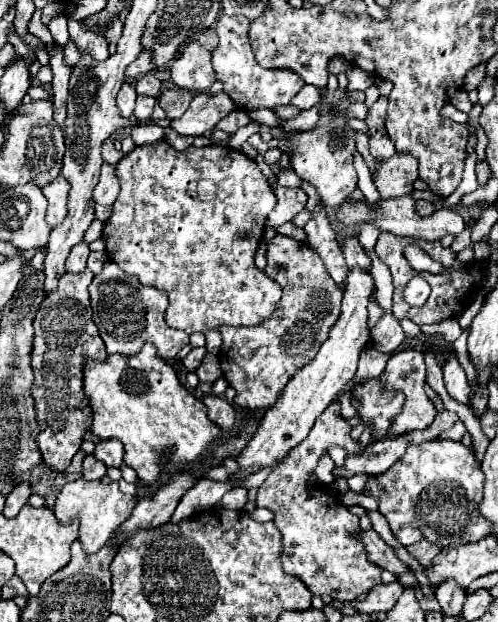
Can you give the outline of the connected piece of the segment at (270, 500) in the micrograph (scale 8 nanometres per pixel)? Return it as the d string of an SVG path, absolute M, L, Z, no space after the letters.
M331 403L315 421L311 435L307 435L299 447L291 449L283 463L269 473L257 493L257 507L265 507L275 515L273 523L283 535L283 555L279 557L283 571L303 579L313 595L329 595L337 601L355 601L361 595L367 595L371 587L381 583L383 573L383 569L367 559L367 551L357 537L361 533L359 517L341 505L341 493L337 489L325 489L319 483L309 483L319 459L327 453L327 447L339 445L347 455L361 455L363 449L373 443L353 439L351 431L353 427L341 415L341 403Z

